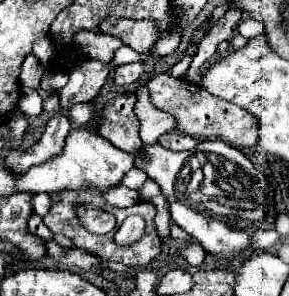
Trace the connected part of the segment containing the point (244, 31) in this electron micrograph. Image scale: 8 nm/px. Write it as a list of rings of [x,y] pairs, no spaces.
[[[246,18],[246,20],[242,20],[242,22],[238,24],[238,32],[240,32],[244,38],[252,40],[252,38],[256,38],[256,36],[262,34],[262,24],[260,24],[258,20]]]

